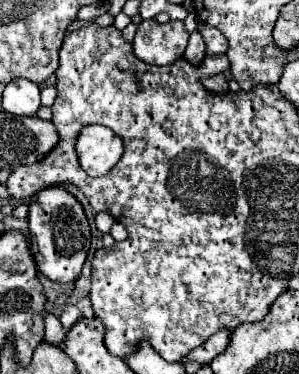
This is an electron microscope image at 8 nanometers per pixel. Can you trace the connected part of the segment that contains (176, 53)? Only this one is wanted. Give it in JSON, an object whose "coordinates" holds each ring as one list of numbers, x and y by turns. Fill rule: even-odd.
{"coordinates":[[143,20,137,26,137,34,133,38,133,54,147,64,173,64,173,60,183,58,187,38,189,32,181,20,169,20,167,24]]}

